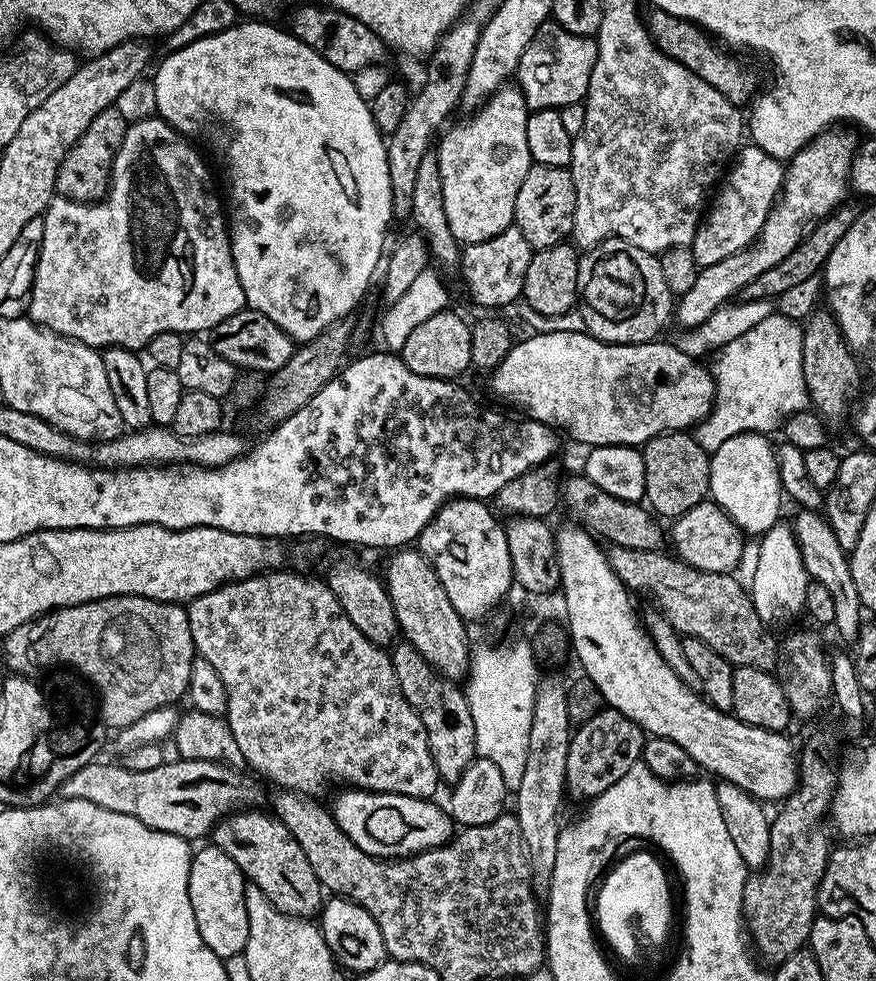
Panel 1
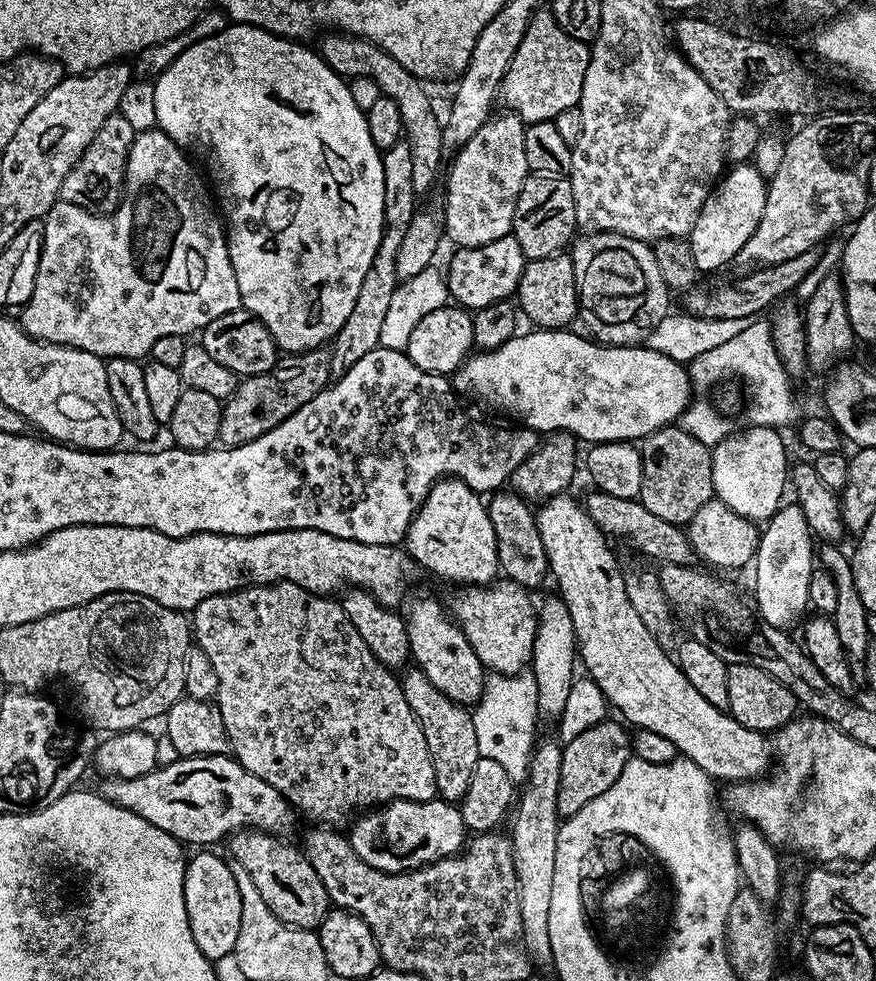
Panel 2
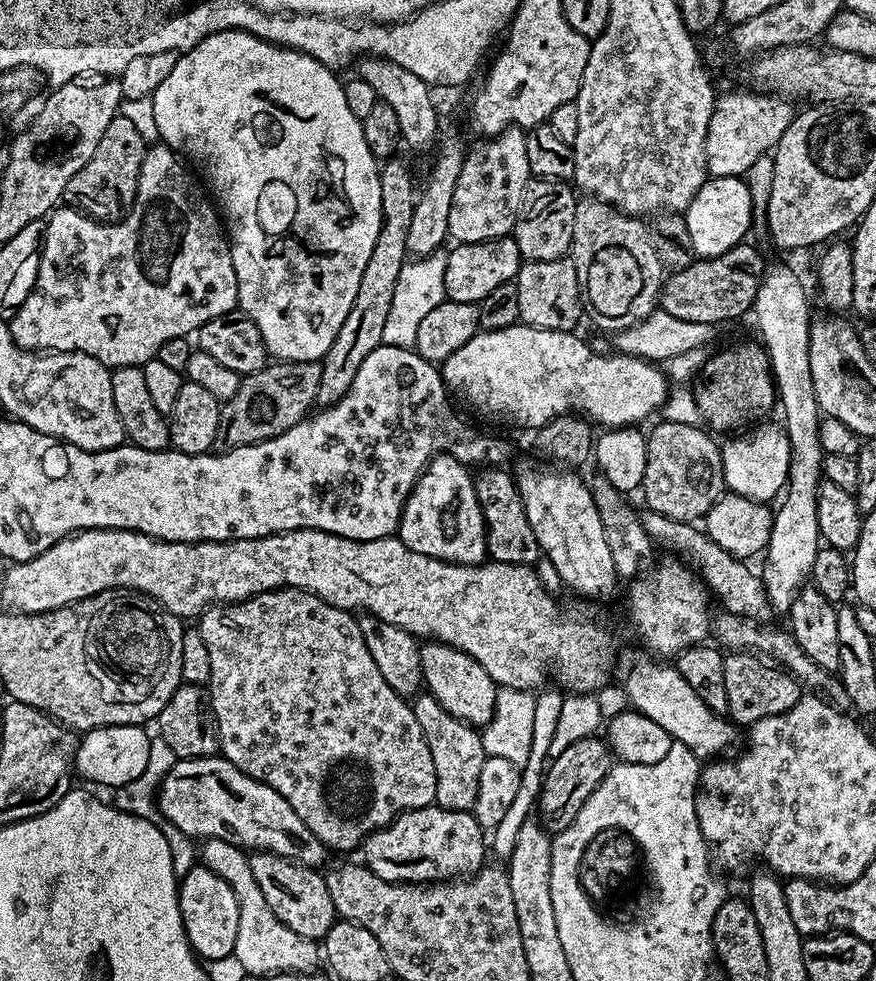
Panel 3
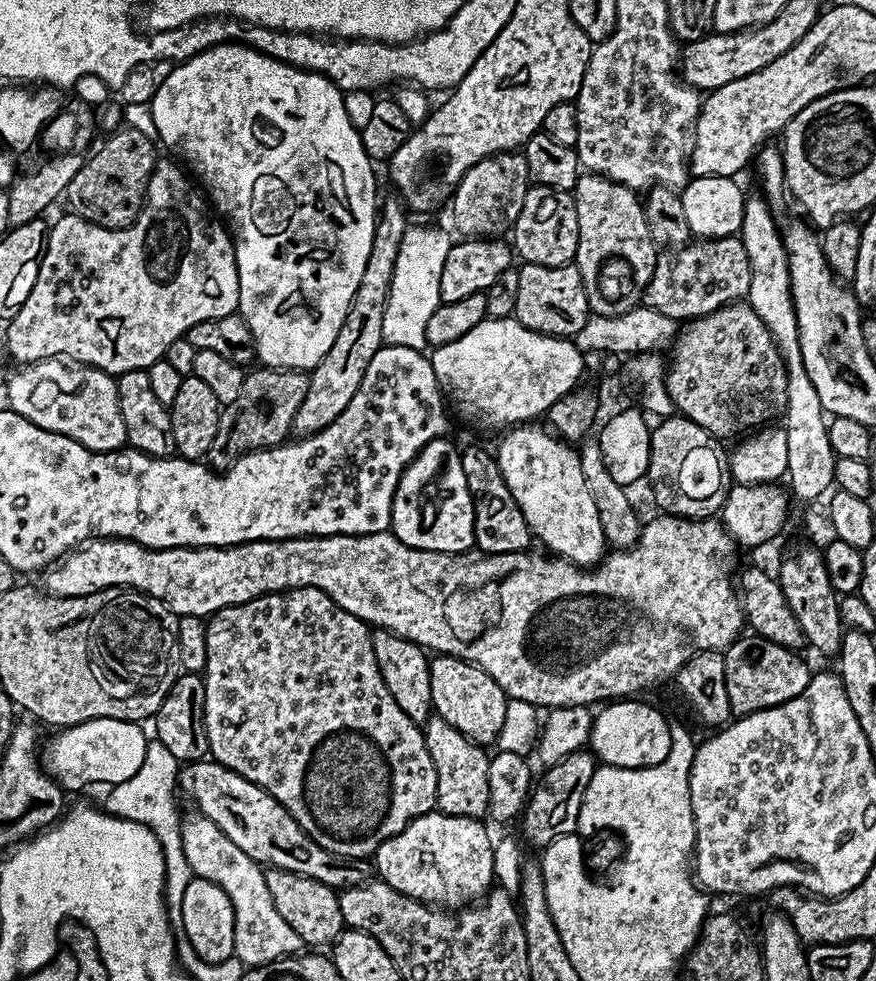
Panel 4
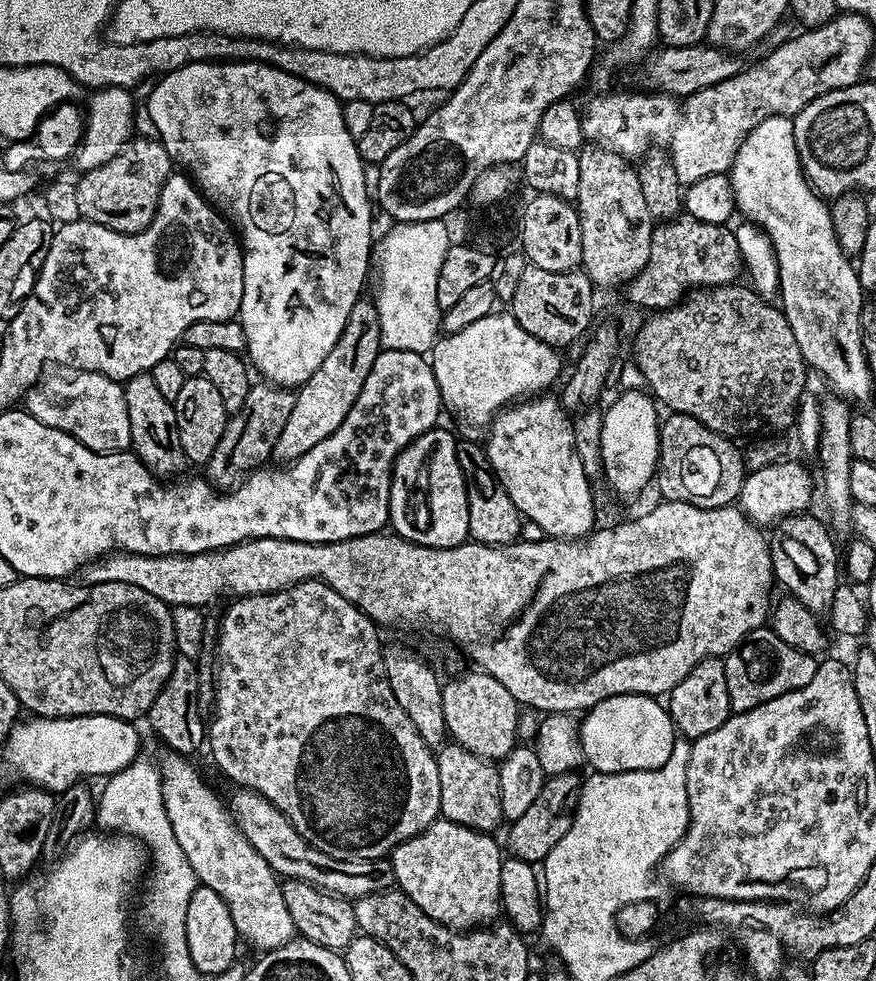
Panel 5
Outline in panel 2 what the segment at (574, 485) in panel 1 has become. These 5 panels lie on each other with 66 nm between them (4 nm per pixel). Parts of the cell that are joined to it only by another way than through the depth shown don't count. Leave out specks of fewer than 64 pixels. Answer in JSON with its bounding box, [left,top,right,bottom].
[584,490,698,567]

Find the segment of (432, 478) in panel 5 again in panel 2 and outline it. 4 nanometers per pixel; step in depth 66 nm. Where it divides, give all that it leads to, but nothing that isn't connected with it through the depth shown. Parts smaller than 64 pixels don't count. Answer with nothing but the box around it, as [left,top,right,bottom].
[406,478,500,586]

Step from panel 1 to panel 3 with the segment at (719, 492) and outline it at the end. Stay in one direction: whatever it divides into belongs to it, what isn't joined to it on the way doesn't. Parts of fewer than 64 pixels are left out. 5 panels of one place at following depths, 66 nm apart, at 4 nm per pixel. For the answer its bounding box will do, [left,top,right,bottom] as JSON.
[721,422,790,503]

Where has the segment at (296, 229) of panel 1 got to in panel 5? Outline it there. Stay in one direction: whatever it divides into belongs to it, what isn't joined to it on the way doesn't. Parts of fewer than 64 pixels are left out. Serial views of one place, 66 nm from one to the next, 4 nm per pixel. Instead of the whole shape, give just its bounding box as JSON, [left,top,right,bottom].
[146,60,374,389]

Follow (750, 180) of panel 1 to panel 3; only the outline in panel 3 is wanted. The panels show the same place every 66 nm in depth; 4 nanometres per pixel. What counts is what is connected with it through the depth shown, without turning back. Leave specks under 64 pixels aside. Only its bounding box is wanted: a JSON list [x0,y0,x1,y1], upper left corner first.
[682,176,754,259]

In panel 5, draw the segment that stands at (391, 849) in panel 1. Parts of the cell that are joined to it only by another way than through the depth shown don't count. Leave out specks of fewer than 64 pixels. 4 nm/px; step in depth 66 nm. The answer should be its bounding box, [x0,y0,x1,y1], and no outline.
[391,818,504,930]

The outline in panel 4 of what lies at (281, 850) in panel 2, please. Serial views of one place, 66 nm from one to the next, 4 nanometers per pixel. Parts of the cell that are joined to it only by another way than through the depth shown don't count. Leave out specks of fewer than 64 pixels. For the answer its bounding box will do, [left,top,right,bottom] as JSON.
[264,867,346,946]

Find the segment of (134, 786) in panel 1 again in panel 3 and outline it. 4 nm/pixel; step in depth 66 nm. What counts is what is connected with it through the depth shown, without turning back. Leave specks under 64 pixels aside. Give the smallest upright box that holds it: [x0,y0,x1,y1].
[158,754,326,869]

